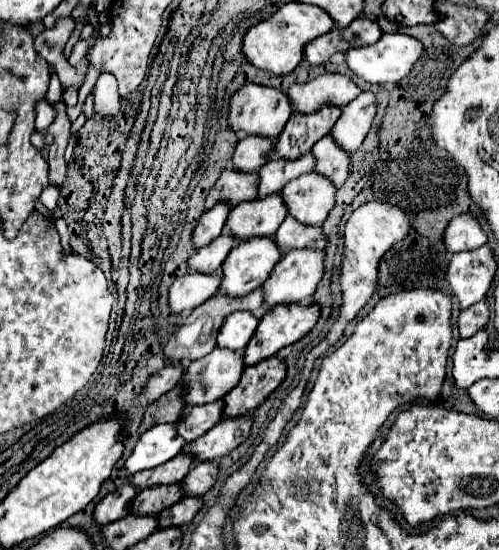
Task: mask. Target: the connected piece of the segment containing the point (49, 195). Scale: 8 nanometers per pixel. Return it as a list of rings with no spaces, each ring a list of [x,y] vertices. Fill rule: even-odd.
[[[49,184],[45,190],[41,193],[39,197],[43,206],[45,206],[45,210],[49,210],[49,212],[53,212],[55,208],[57,208],[57,201],[60,196],[60,191],[57,186],[53,186]]]

